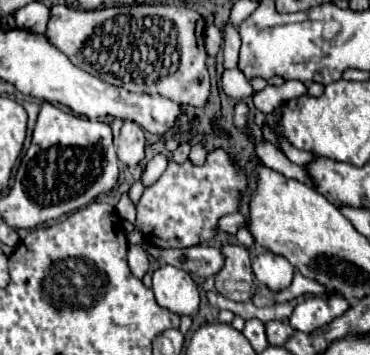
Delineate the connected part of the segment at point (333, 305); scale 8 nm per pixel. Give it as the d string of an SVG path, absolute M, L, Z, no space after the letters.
M324 294L324 296L306 298L294 308L290 316L290 324L294 330L308 334L318 330L324 324L330 324L336 316L342 316L348 308L350 308L350 302L340 294Z

